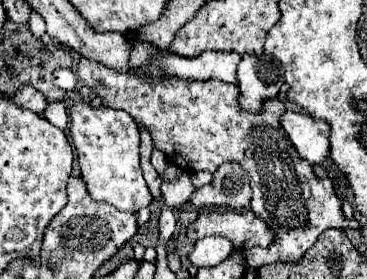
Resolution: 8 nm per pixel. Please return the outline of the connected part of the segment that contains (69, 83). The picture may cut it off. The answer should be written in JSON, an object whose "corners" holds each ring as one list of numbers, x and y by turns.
{"corners":[[58,69,53,73,53,82,66,91,74,91,78,87,78,79,72,69]]}

